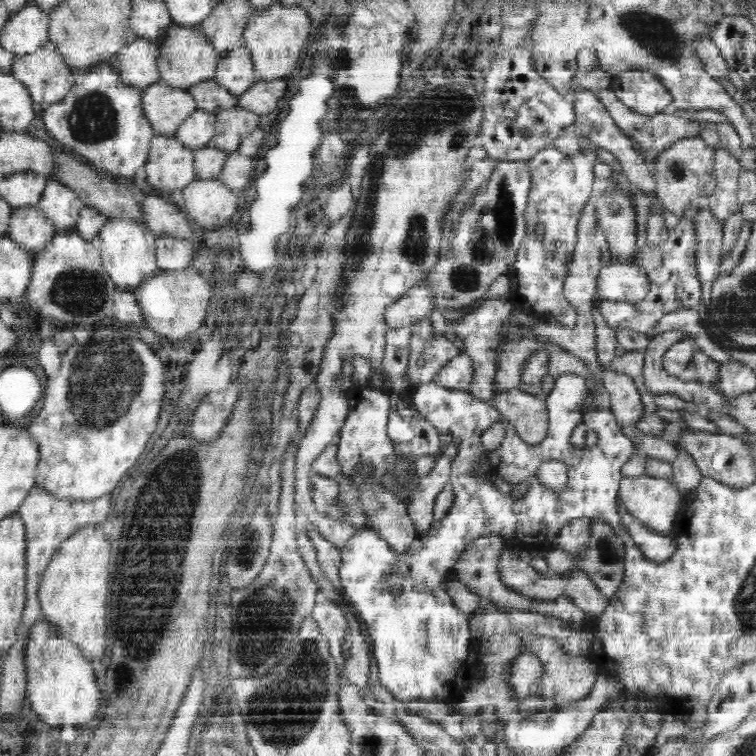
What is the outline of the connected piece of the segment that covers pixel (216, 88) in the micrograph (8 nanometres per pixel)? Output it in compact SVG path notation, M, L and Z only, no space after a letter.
M213 78L192 85L188 88L188 92L196 101L198 110L205 110L213 114L238 104L238 97L232 95L228 89L218 85Z

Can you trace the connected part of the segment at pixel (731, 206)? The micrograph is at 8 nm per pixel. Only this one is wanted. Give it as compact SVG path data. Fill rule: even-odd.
M719 147L715 151L717 184L709 195L708 209L720 222L726 221L741 209L738 207L738 174L742 170L741 160L730 155L729 151Z

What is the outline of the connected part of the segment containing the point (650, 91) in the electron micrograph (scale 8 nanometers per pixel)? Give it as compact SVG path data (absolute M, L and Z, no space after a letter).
M628 71L611 78L610 88L618 99L636 113L654 116L672 104L670 92L651 72Z

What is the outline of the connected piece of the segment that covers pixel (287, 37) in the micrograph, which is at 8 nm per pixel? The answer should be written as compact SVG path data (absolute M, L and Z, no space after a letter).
M278 2L270 8L256 11L247 22L243 37L258 80L271 81L286 78L298 66L302 48L310 34L310 17L299 5L286 8Z

